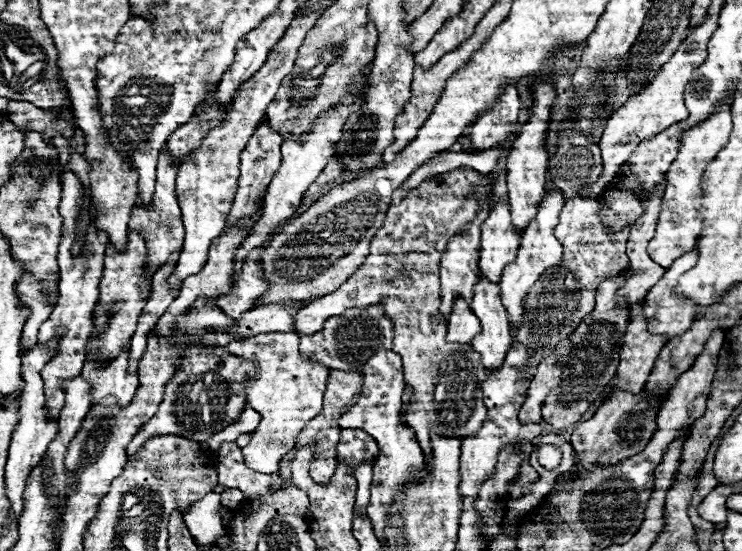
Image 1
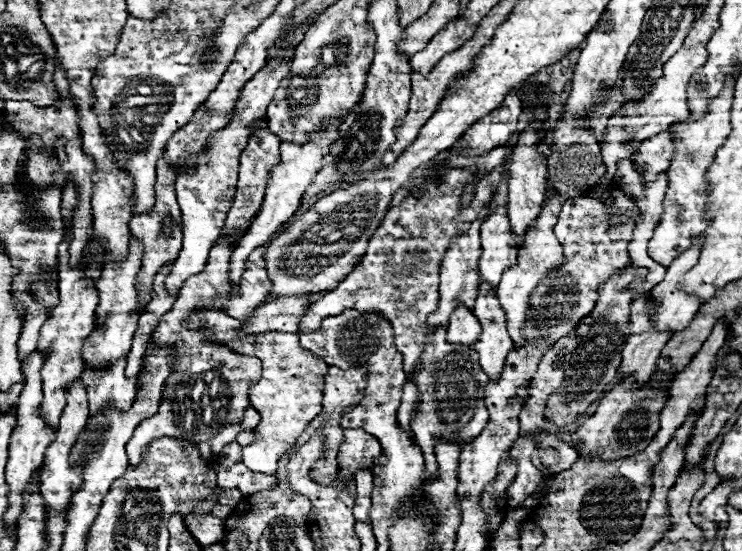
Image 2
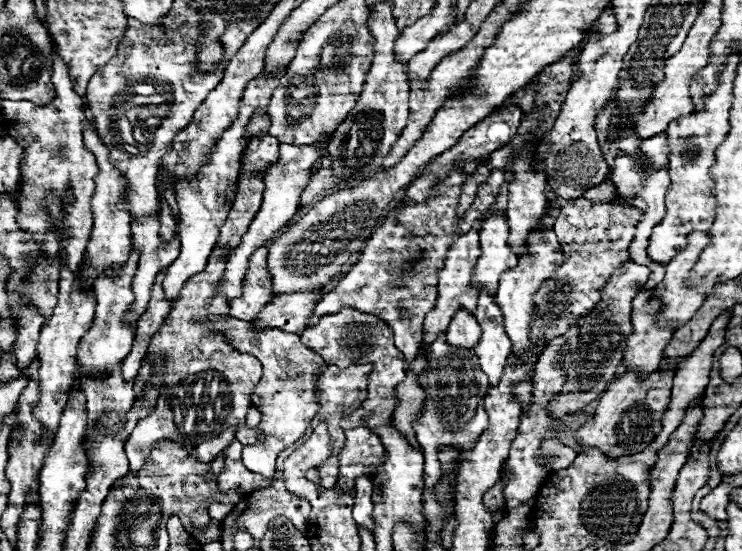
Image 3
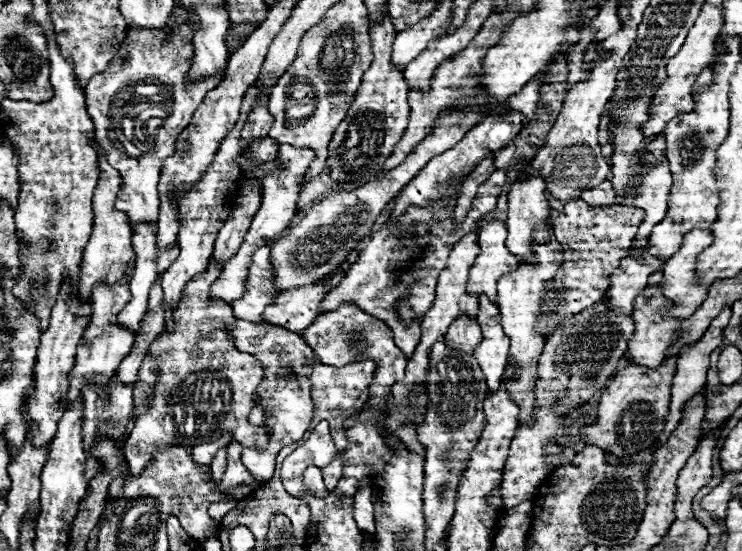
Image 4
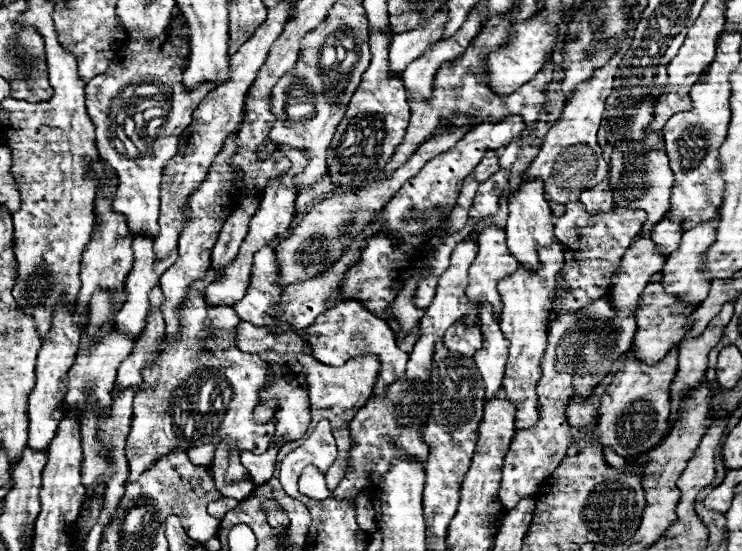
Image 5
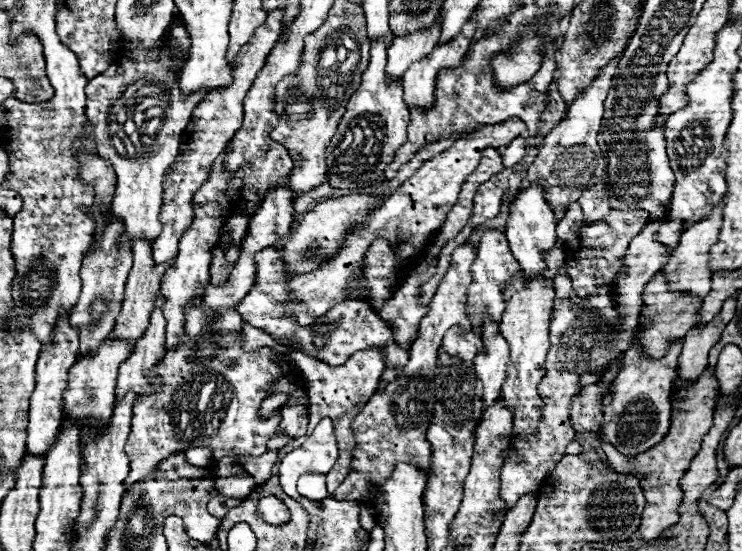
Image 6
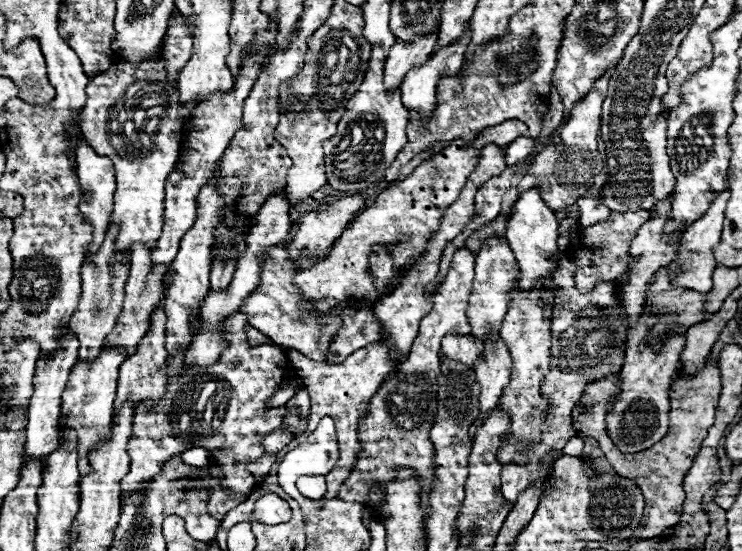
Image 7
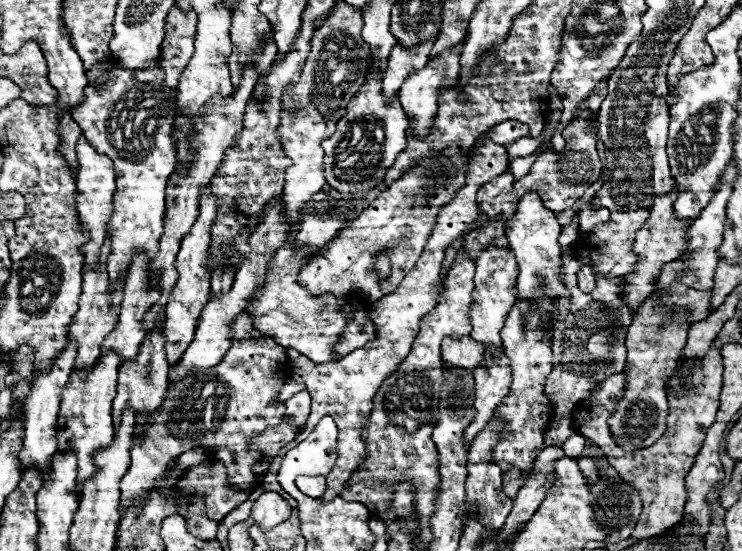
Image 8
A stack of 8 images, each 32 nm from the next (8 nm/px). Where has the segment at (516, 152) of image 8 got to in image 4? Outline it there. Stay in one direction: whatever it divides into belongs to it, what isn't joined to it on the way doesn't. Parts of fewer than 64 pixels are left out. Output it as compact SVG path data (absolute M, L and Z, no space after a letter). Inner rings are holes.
M508 144L508 146L500 148L500 150L496 150L492 156L494 156L496 168L508 168L512 164L512 160L514 160L514 146Z

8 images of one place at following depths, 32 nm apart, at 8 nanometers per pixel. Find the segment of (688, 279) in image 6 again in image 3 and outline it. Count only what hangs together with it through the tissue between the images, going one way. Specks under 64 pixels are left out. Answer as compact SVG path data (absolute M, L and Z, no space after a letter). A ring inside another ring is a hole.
M694 232L688 236L688 246L666 264L666 276L656 286L660 300L664 300L664 308L660 312L660 324L672 324L674 328L682 328L700 308L704 296L696 290L686 288L684 278L698 262L700 252L708 244L706 232Z

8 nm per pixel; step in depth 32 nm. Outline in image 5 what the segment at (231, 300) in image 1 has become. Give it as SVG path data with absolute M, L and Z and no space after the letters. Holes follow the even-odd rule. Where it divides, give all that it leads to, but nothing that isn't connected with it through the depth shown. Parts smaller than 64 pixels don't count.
M270 246L260 248L252 264L252 288L248 288L248 292L244 294L244 300L238 300L232 306L240 316L240 320L252 322L256 326L268 326L274 330L290 332L288 324L278 324L266 314L268 308L276 306L278 298L284 292L284 288L280 288L276 282L278 282L276 256Z

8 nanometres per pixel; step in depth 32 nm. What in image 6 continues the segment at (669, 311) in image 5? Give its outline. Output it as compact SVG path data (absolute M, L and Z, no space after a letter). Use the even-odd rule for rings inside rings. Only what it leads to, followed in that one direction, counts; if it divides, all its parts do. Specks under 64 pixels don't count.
M658 272L652 282L646 284L644 296L642 296L642 310L640 310L640 318L638 324L642 326L640 330L640 348L642 352L648 352L648 356L652 356L656 360L656 356L664 356L664 352L668 350L668 344L672 344L672 340L680 340L686 336L686 332L700 320L696 314L702 306L702 300L692 298L688 294L680 294L680 292L668 292L666 290L666 280L664 274Z

